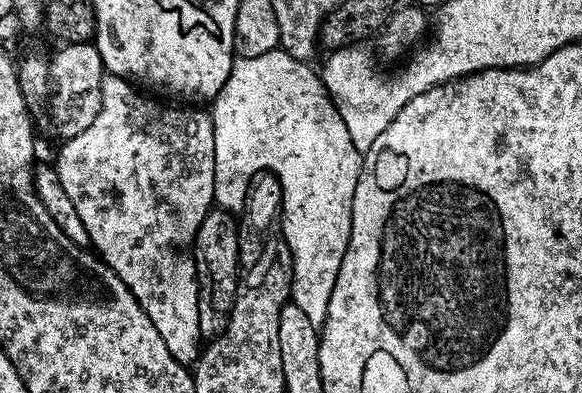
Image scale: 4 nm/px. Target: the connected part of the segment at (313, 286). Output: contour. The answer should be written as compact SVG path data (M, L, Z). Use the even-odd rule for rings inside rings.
M278 47L267 51L267 55L255 55L254 57L237 57L231 67L231 75L227 75L227 83L223 83L221 90L211 102L211 116L213 118L213 130L215 131L215 191L213 192L216 204L226 212L236 212L237 208L242 208L243 200L248 192L248 184L254 176L260 172L266 172L268 169L275 169L275 172L284 178L285 184L285 201L287 201L287 211L289 211L289 201L291 197L301 197L303 199L313 199L313 229L297 233L293 229L291 219L287 217L287 229L289 239L293 244L293 250L297 257L297 267L293 271L291 282L291 293L295 298L295 303L307 319L315 326L325 324L327 315L327 303L331 303L331 291L335 291L335 279L339 279L339 267L343 263L343 255L347 251L347 243L351 235L351 219L353 218L353 200L355 199L355 183L359 183L361 174L361 163L363 154L357 150L355 143L351 139L351 133L347 131L347 123L339 115L339 111L333 106L333 98L325 91L325 85L321 82L320 72L316 68L312 69L312 64L304 61L297 61L291 55L287 55L285 50Z

